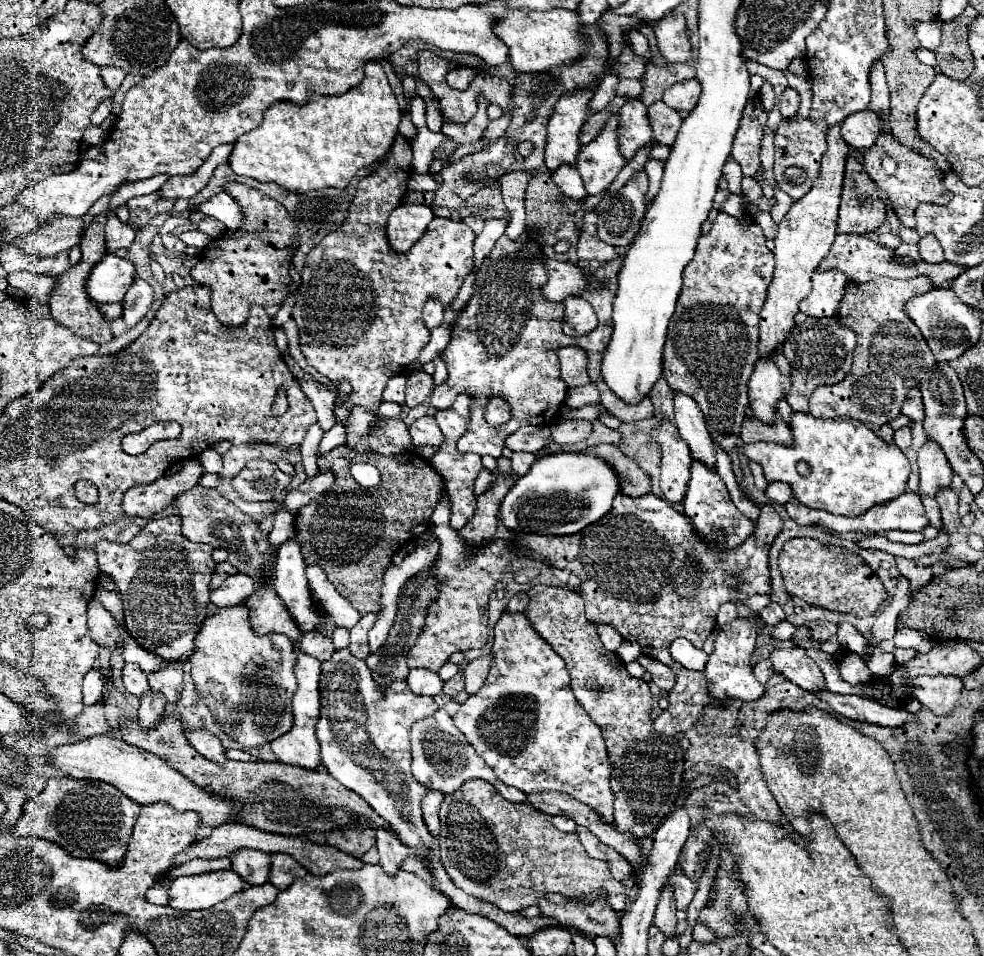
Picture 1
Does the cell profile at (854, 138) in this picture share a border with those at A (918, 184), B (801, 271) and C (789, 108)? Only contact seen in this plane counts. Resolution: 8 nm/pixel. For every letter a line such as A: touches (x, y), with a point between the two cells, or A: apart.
A: touches (876, 140)
B: touches (843, 138)
C: apart

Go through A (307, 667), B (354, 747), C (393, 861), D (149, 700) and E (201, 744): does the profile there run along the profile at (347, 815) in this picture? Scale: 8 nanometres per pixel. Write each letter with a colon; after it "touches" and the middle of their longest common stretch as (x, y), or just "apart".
A: touches (297, 765)
B: touches (358, 795)
C: touches (382, 827)
D: touches (149, 727)
E: touches (202, 754)

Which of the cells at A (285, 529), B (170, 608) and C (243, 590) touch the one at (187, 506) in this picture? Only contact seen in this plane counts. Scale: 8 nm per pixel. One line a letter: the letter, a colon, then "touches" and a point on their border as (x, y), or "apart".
A: touches (270, 542)
B: touches (187, 536)
C: touches (248, 574)

